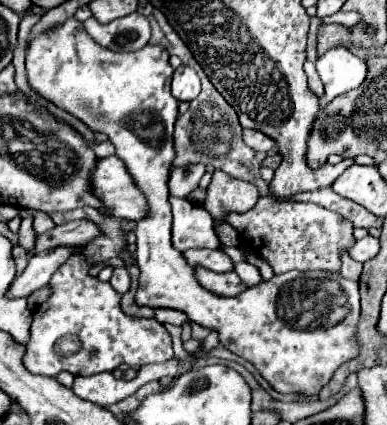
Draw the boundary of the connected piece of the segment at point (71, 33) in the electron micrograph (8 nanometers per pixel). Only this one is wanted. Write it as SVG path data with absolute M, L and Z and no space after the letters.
M68 18L64 26L50 30L30 42L26 52L26 70L30 86L58 108L70 112L82 120L90 130L104 132L116 146L116 156L126 164L128 174L136 182L138 190L146 196L148 214L136 222L136 262L140 266L140 288L136 302L152 308L176 308L186 312L190 322L218 330L220 342L234 354L246 358L278 392L302 392L314 396L332 378L336 368L358 354L354 340L358 316L360 316L360 292L358 282L346 280L334 272L298 272L290 270L278 274L268 282L260 282L244 290L234 298L222 298L204 290L194 278L194 270L186 264L182 252L176 252L170 238L172 214L170 214L170 190L168 176L176 158L174 150L174 124L178 118L178 100L170 94L170 80L174 68L168 62L168 52L162 46L146 44L138 52L116 54L100 48L84 32L82 22Z

